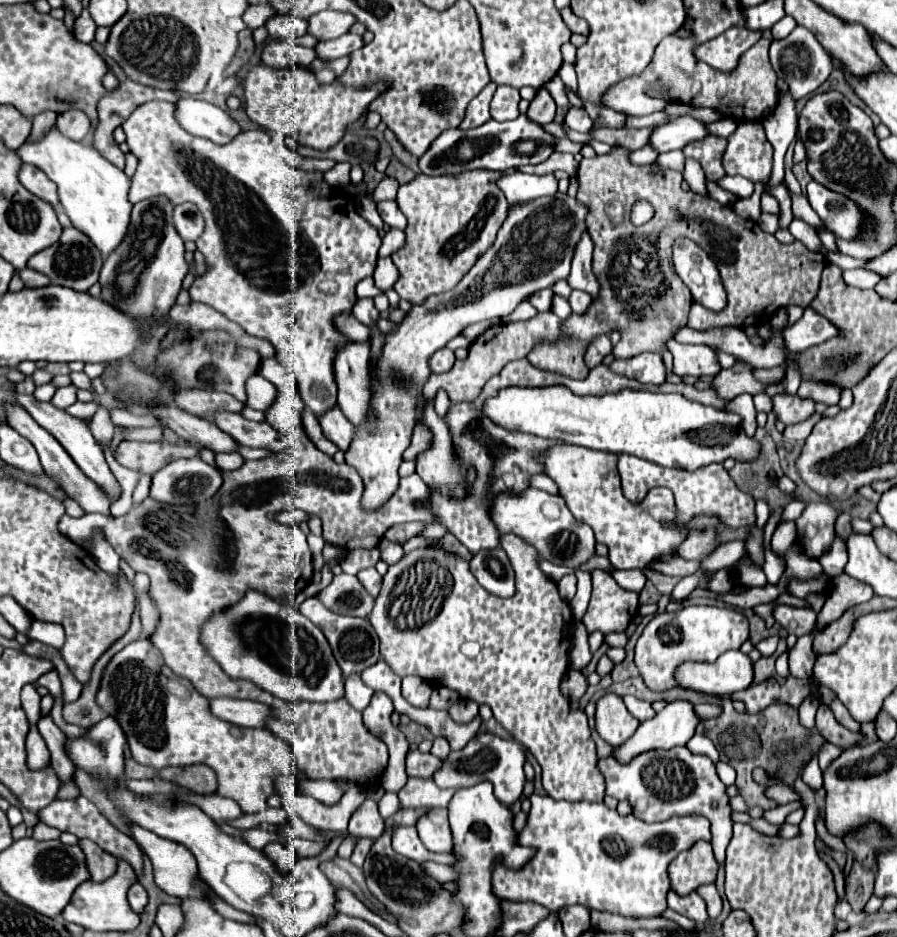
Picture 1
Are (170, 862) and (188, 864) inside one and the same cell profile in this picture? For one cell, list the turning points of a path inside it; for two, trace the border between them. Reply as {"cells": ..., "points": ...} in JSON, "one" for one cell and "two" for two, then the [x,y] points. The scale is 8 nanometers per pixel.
{"cells":"one","points":[[179,864]]}

